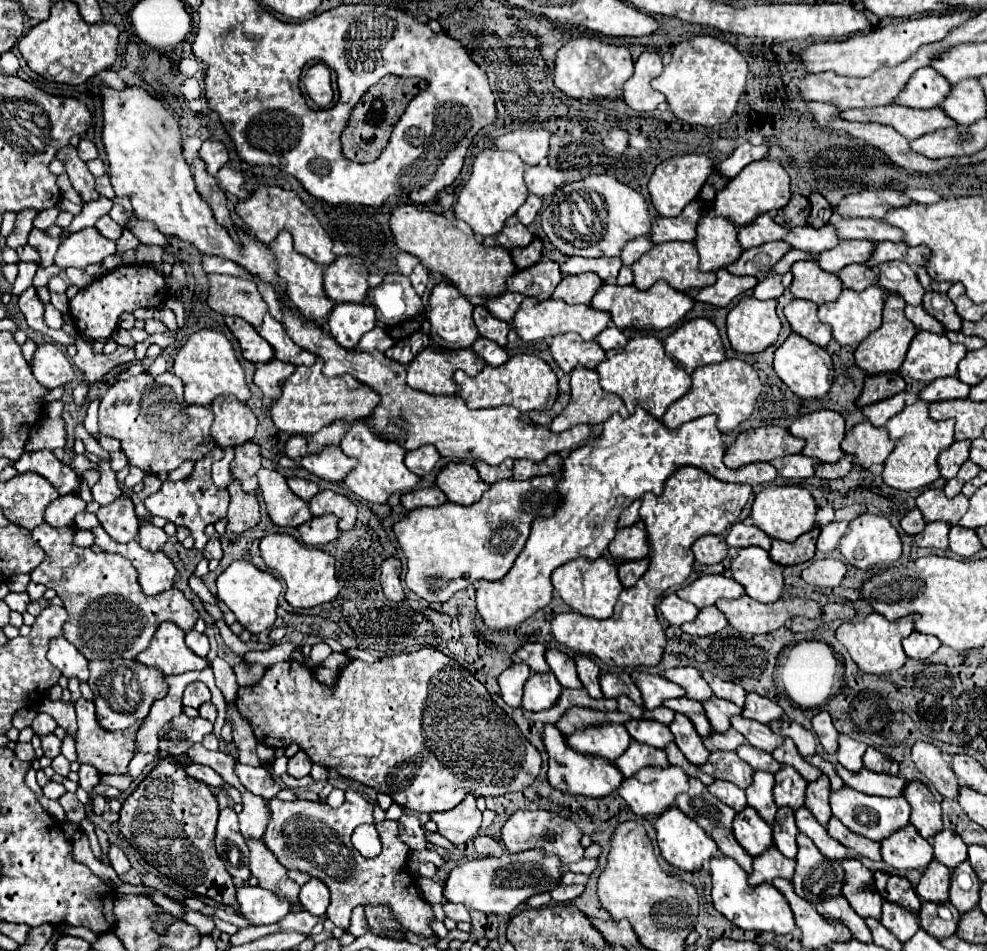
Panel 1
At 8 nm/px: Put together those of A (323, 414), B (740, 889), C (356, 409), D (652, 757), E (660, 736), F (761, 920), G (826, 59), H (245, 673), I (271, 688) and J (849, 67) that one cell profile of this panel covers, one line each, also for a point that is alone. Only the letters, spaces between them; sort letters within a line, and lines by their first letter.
A C
B F
D
E
G J
H
I

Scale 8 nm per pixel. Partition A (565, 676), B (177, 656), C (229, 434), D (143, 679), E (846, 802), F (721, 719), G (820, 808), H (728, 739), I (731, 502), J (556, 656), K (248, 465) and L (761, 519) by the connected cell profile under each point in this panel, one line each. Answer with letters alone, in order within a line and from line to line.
A J
B
C
D
E
F
G
H
I
K
L

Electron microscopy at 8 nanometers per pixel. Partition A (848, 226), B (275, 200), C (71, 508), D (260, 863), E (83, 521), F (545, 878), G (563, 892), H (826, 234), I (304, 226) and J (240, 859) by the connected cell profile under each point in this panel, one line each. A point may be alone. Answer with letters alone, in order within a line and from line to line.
A
B I
C
D
E
F
G
H
J

